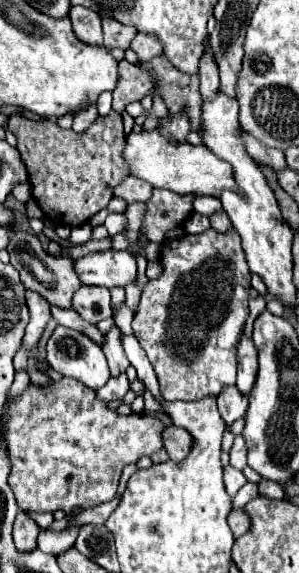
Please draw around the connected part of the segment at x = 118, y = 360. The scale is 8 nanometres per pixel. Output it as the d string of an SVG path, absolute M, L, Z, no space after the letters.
M112 324L108 334L104 336L102 352L106 354L112 376L118 376L118 374L126 372L126 368L130 366L130 362L128 362L128 358L124 354L124 346L122 346L122 330L116 324Z

